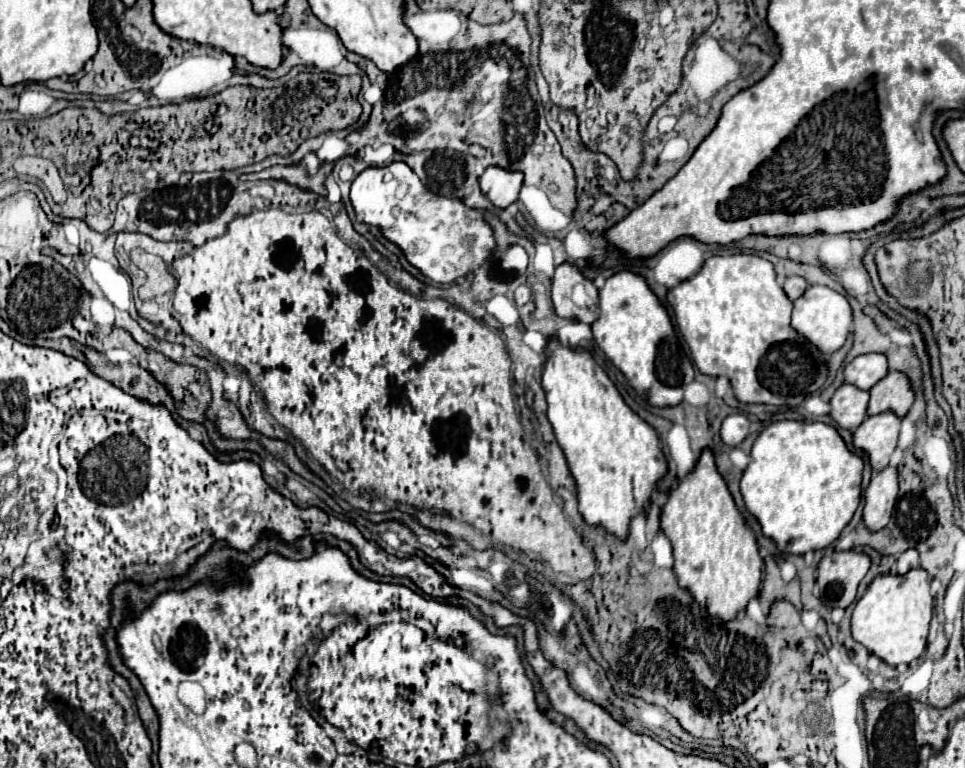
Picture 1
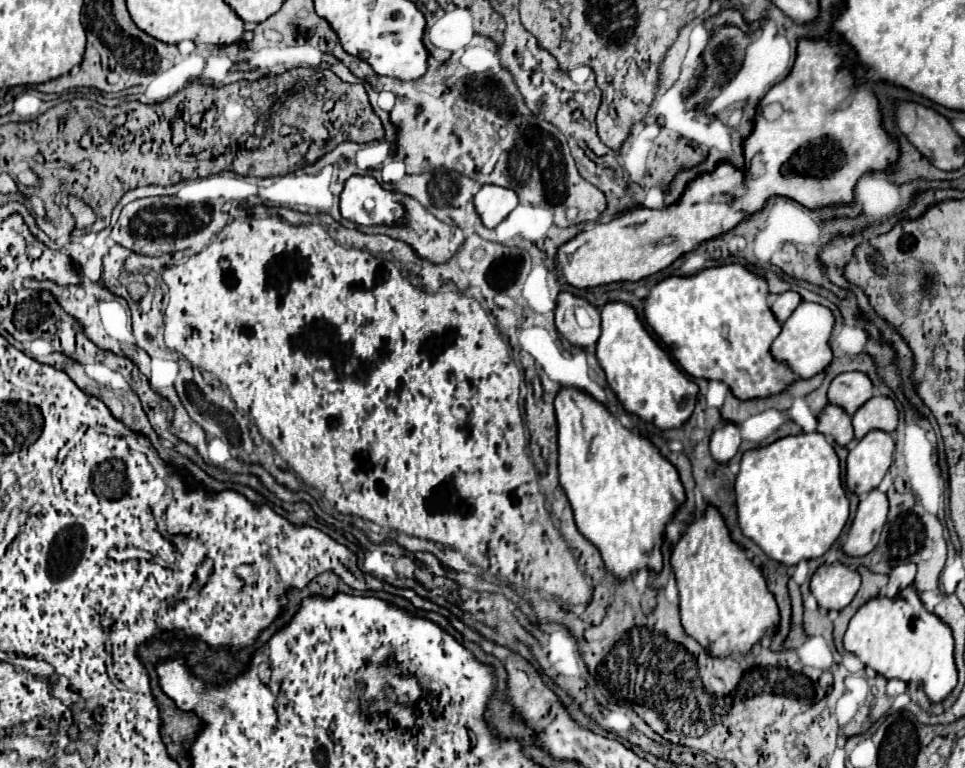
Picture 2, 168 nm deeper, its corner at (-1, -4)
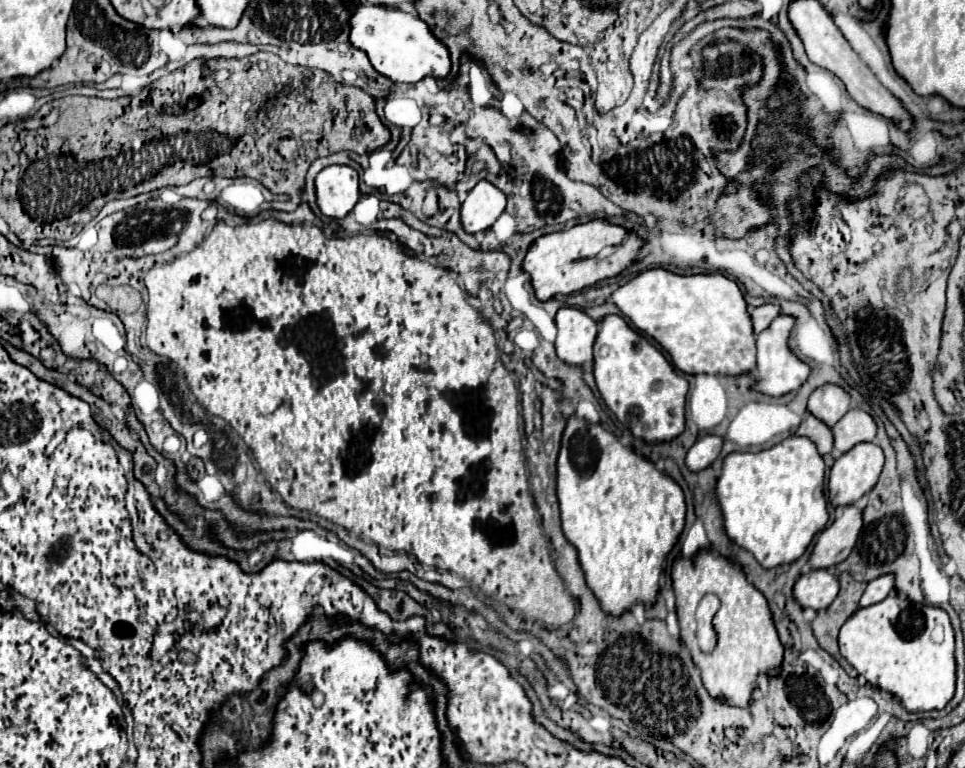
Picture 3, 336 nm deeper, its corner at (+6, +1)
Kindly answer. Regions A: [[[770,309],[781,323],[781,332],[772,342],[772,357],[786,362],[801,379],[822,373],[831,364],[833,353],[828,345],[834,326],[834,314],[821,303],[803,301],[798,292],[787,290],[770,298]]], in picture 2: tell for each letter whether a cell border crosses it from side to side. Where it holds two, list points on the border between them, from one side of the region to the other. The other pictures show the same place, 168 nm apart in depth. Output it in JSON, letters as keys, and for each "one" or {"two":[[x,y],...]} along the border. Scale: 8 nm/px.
{"A":{"two":[[802,300],[791,312],[781,323]]}}

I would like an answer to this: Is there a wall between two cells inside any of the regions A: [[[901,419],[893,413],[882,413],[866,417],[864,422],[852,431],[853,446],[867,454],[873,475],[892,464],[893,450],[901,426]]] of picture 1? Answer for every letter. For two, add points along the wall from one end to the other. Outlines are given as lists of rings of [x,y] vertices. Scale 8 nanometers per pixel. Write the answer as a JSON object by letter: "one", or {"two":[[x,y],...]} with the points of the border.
{"A":"one"}

